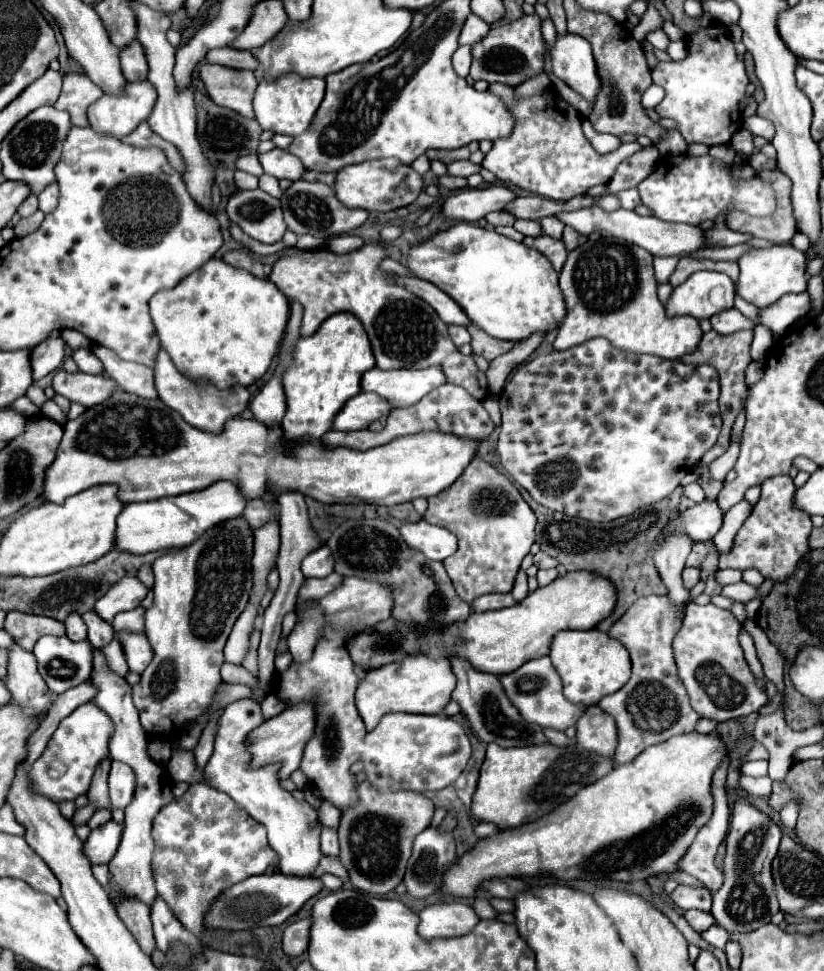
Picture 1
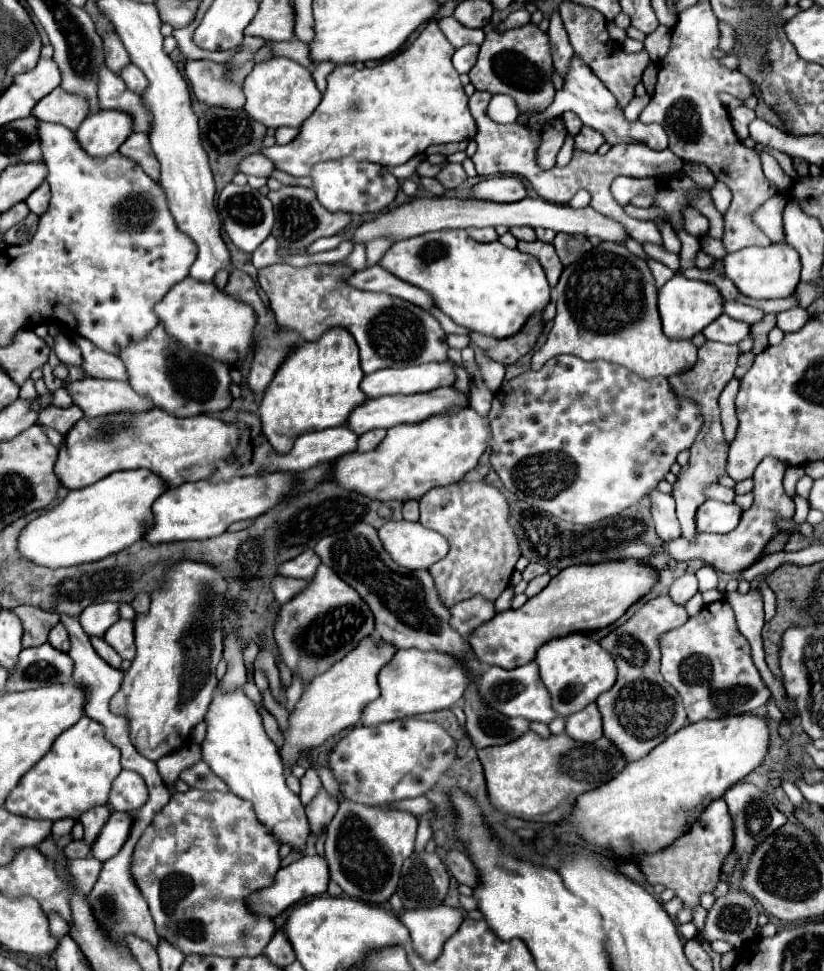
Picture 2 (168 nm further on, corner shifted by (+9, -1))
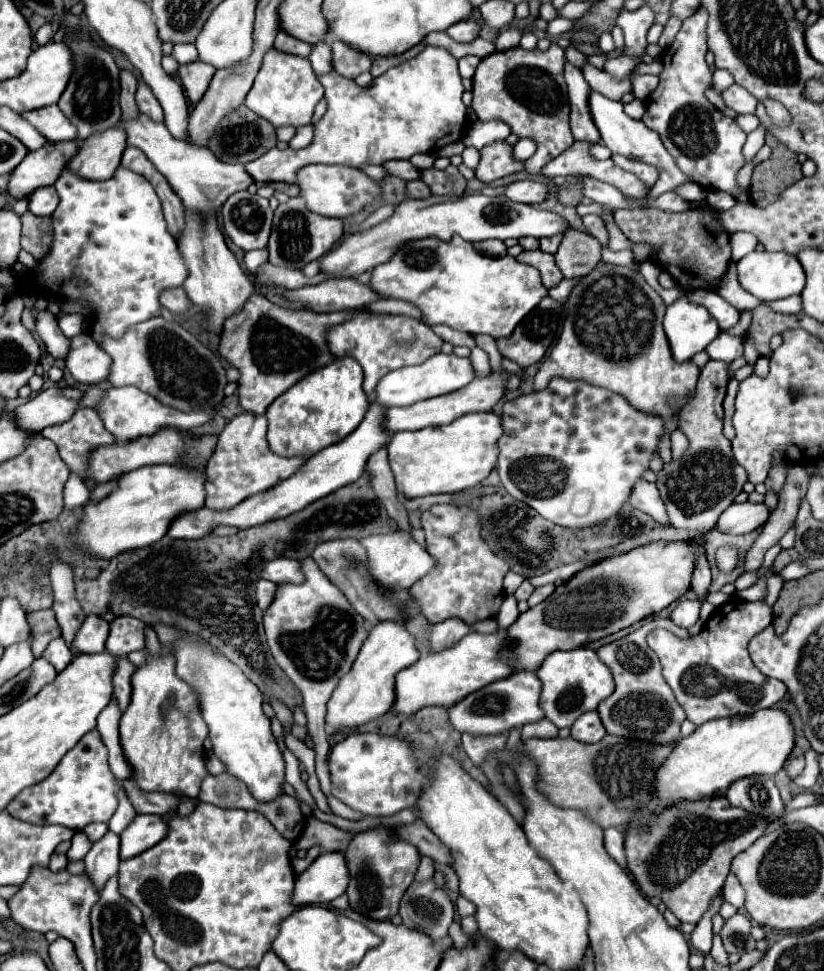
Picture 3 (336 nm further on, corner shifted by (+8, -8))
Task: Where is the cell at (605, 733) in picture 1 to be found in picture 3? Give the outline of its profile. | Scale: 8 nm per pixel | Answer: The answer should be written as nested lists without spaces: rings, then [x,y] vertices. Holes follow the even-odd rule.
[[[585,712],[571,726],[571,738],[579,740],[579,742],[585,742],[585,744],[599,742],[605,734],[607,734],[607,730],[603,728],[597,712]]]

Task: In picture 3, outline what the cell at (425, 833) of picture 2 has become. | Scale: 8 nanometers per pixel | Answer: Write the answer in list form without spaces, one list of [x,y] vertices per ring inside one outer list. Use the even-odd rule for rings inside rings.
[[[423,856],[423,858],[421,858],[421,864],[419,864],[419,870],[417,870],[417,874],[415,874],[417,882],[431,880],[431,878],[433,878],[433,874],[435,874],[433,860],[431,860],[431,858],[427,858],[427,856]]]

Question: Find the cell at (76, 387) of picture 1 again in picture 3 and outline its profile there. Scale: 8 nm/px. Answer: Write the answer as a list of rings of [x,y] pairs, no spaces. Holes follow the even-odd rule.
[[[125,386],[125,388],[109,388],[105,398],[97,404],[97,414],[103,420],[105,428],[117,438],[117,440],[133,440],[139,436],[153,436],[161,428],[177,428],[189,432],[195,426],[201,426],[209,422],[215,414],[215,410],[195,410],[195,412],[181,412],[171,406],[165,406],[157,402],[151,394],[145,394],[137,390],[135,386]]]

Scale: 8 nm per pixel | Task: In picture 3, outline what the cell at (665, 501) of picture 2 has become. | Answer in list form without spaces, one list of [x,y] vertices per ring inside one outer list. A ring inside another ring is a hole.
[[[639,478],[631,490],[629,502],[631,502],[631,506],[637,506],[637,510],[643,510],[651,518],[655,518],[657,522],[669,524],[669,518],[665,514],[665,504],[661,502],[661,496],[659,496],[659,490],[655,484]]]

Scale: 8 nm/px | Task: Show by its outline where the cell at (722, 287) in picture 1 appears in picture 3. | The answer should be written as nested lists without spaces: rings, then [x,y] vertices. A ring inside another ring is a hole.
[[[681,296],[677,302],[667,306],[663,326],[675,362],[691,360],[721,332],[711,314],[703,306],[689,304],[687,296]]]

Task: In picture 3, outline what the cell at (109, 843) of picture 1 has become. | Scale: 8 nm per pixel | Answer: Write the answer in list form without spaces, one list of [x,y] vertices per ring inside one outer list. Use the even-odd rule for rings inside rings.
[[[139,814],[121,834],[121,858],[137,856],[159,844],[169,830],[169,822],[157,814]]]

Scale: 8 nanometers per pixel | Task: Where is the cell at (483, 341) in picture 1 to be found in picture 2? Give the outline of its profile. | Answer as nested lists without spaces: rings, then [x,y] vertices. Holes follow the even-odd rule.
[[[542,313],[534,315],[532,319],[528,319],[528,323],[512,337],[506,337],[506,339],[494,339],[494,337],[488,337],[488,335],[480,335],[480,333],[470,333],[470,341],[480,347],[488,357],[492,357],[494,361],[500,361],[504,365],[510,365],[514,361],[518,361],[522,355],[526,355],[538,335],[542,333],[544,329],[544,323],[542,323]]]

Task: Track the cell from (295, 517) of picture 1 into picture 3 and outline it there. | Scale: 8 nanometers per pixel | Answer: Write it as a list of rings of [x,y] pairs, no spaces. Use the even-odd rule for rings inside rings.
[[[337,358],[333,366],[325,366],[325,370],[317,370],[317,374],[309,374],[309,378],[297,382],[297,386],[281,394],[265,414],[269,420],[269,448],[277,456],[301,456],[307,460],[329,444],[343,440],[361,424],[369,408],[369,400],[365,398],[361,384],[363,370],[353,362],[353,358]]]

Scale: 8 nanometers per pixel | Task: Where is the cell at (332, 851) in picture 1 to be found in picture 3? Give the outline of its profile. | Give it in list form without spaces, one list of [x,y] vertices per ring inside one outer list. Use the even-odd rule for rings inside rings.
[[[313,558],[301,560],[301,570],[305,580],[301,584],[279,584],[273,602],[263,614],[263,626],[269,650],[277,664],[289,674],[293,684],[303,694],[303,706],[307,716],[307,730],[315,742],[315,762],[317,776],[321,782],[321,790],[325,796],[331,794],[331,780],[327,770],[327,752],[329,740],[325,732],[325,714],[327,702],[337,688],[339,680],[351,670],[363,640],[367,638],[365,620],[349,606],[349,600],[325,574],[321,574],[319,566]]]

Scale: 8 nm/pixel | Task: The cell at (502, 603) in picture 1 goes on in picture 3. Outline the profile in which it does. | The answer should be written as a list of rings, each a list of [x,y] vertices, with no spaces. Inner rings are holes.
[[[449,618],[449,622],[441,622],[435,624],[431,628],[431,638],[429,638],[429,652],[441,652],[449,646],[455,646],[463,636],[467,636],[471,630],[471,626],[465,626],[465,622],[461,622],[459,618]]]

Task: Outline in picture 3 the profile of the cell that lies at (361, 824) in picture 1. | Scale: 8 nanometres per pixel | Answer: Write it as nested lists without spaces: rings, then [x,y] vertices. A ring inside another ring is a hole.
[[[375,828],[355,834],[343,852],[351,870],[347,888],[349,906],[369,920],[391,920],[399,912],[399,902],[415,878],[421,860],[419,850],[405,840],[393,838],[385,828]]]

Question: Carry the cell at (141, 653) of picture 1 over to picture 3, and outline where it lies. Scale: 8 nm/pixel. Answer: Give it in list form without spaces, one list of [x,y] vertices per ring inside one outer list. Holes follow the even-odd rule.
[[[117,616],[109,624],[109,638],[105,650],[115,656],[127,656],[133,650],[143,650],[145,622],[131,616]]]

